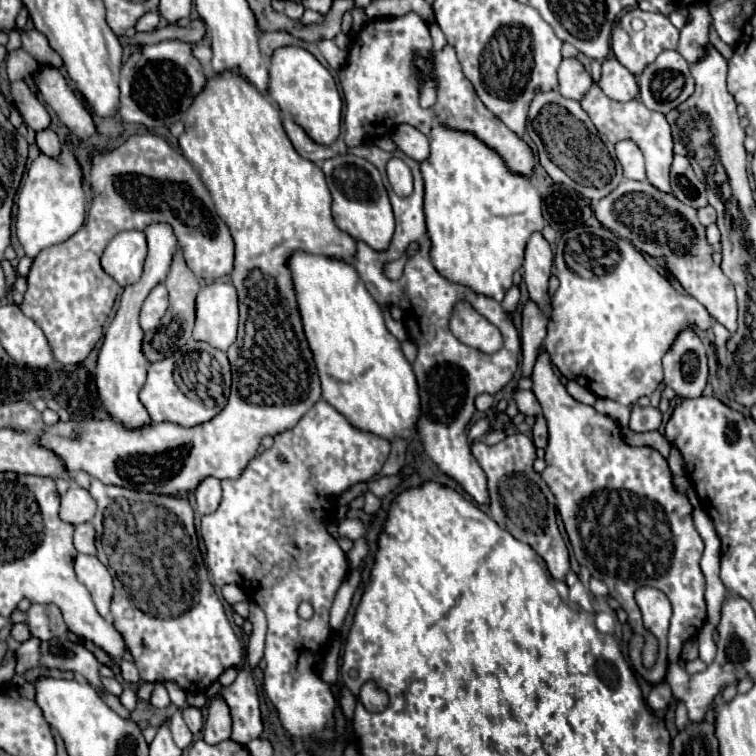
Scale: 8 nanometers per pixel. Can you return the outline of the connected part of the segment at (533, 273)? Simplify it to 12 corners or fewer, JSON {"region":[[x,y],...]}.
{"region":[[542,233],[530,235],[522,277],[530,299],[550,311],[552,249]]}

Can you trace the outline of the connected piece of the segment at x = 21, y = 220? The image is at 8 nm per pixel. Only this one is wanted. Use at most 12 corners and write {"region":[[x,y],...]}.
{"region":[[70,147],[38,155],[18,197],[28,257],[84,223],[82,171]]}

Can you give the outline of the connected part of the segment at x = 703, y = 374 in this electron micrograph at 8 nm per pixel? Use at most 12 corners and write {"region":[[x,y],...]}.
{"region":[[686,327],[664,355],[664,383],[700,397],[708,379],[704,343]]}

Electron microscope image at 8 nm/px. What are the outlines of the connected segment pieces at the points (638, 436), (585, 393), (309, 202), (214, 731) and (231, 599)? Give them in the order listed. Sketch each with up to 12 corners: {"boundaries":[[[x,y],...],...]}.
{"boundaries":[[[626,429],[626,441],[636,447],[660,451],[662,457],[670,455],[670,443],[660,431]],[[574,381],[566,383],[566,389],[576,401],[594,405],[598,399],[594,393]],[[240,71],[178,145],[230,225],[228,405],[60,421],[68,471],[174,497],[236,479],[320,399],[286,259],[352,263],[320,167]],[[220,681],[206,689],[208,717],[202,735],[210,745],[226,741],[232,727]],[[226,584],[222,597],[234,604],[248,599],[244,588]]]}

